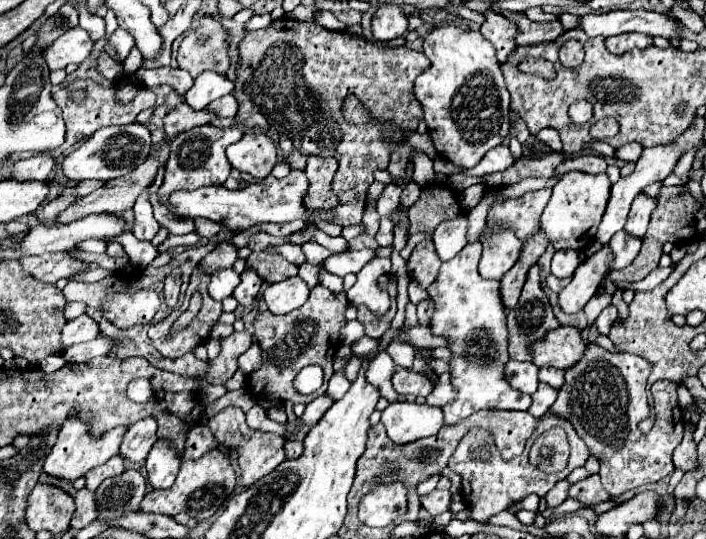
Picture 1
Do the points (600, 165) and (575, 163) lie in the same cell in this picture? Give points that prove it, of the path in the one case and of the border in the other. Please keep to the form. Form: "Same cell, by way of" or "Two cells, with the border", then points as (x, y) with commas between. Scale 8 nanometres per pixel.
Same cell, by way of (588, 160)

